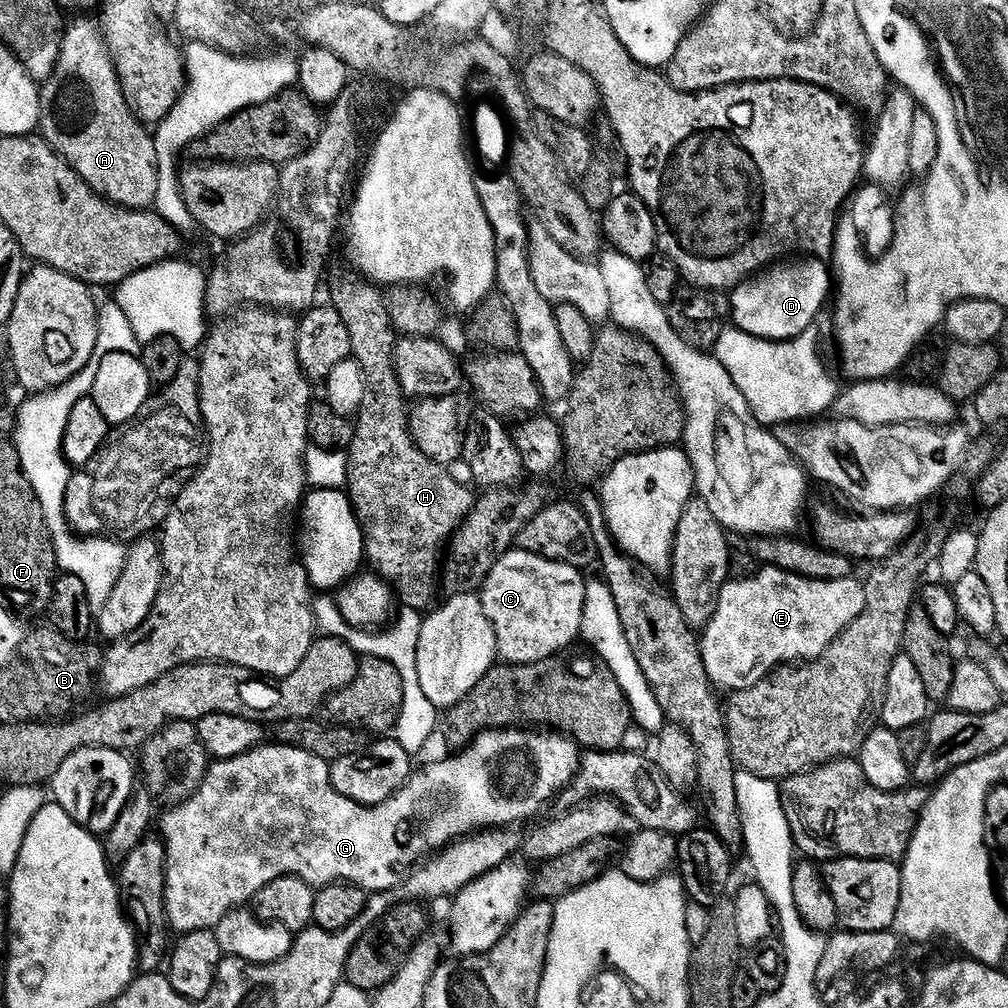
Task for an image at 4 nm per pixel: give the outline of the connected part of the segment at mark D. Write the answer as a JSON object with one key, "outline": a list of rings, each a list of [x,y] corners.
{"outline":[[[804,258],[801,264],[778,266],[778,280],[767,280],[764,276],[762,296],[756,296],[756,312],[754,308],[740,308],[740,316],[734,321],[735,327],[760,340],[773,342],[792,342],[800,336],[820,316],[824,303],[829,303],[828,291],[834,288],[834,280],[830,268],[823,259]]]}

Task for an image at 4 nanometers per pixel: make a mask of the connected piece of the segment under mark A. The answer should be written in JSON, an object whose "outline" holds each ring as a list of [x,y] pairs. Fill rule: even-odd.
{"outline":[[[84,14],[76,20],[67,25],[66,33],[64,36],[63,50],[60,52],[60,61],[57,64],[56,71],[54,73],[54,84],[57,84],[56,93],[52,97],[47,97],[46,104],[52,107],[52,112],[45,111],[42,116],[42,136],[47,140],[65,160],[73,170],[86,181],[99,196],[103,196],[105,200],[109,200],[112,204],[119,204],[120,207],[129,210],[148,210],[153,207],[152,204],[156,200],[156,195],[160,192],[160,171],[162,171],[162,165],[158,160],[158,155],[155,153],[155,142],[153,140],[153,133],[149,131],[143,120],[136,114],[135,107],[130,103],[130,97],[127,92],[124,91],[124,86],[120,78],[119,71],[116,67],[116,62],[113,53],[110,51],[109,41],[106,39],[104,29],[101,27],[99,19],[90,17],[91,15]]]}

